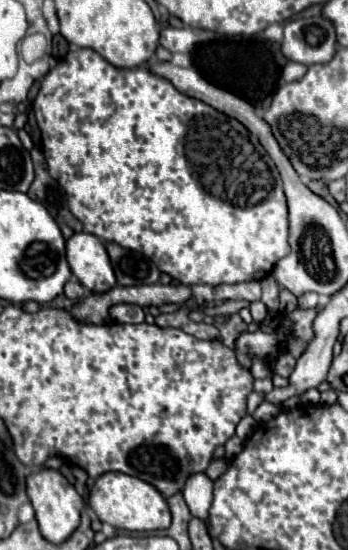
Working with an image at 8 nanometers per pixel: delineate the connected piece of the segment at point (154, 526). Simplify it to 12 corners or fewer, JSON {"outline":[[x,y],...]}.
{"outline":[[123,472],[95,480],[89,506],[119,530],[171,524],[161,492]]}

